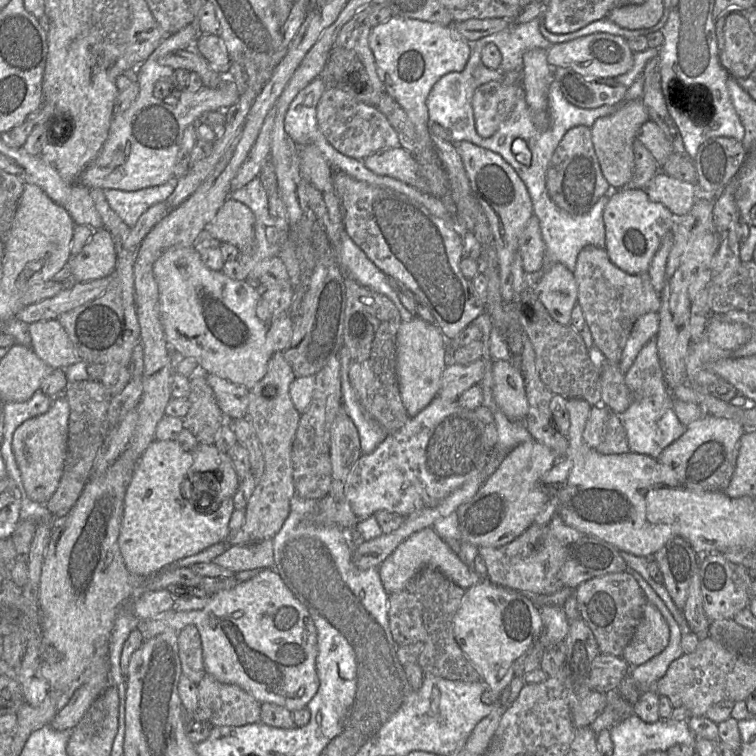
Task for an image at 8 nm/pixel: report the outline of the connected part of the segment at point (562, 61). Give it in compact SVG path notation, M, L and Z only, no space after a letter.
M594 33L568 42L551 44L547 50L547 62L552 68L571 68L582 76L616 78L631 69L633 54L623 37Z

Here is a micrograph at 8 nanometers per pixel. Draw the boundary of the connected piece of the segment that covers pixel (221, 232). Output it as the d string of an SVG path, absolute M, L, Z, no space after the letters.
M228 197L206 230L222 243L236 246L242 253L250 251L255 237L255 216L243 203Z

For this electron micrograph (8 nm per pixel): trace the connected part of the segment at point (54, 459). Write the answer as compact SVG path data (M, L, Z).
M59 395L54 398L46 413L26 420L13 435L12 450L21 472L25 491L36 503L45 504L59 485L67 450L69 414L67 397Z

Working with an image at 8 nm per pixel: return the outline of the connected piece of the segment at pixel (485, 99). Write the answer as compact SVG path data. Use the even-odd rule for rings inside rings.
M522 70L504 73L500 81L490 81L479 86L473 95L472 107L474 111L475 126L478 134L483 138L491 137L500 125L513 111L518 98L523 96Z

